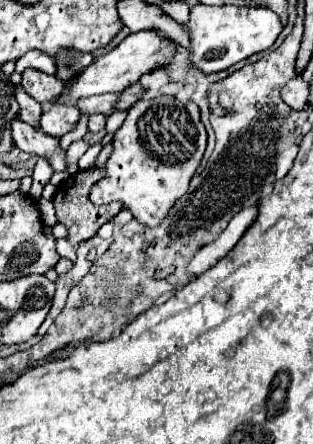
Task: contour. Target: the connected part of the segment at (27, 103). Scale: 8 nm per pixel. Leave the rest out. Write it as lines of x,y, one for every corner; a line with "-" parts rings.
16,85
16,101
20,105
20,119
30,123
32,127
38,127
38,121
40,121
40,115
42,115
42,105
36,99
32,99
22,89
22,85

